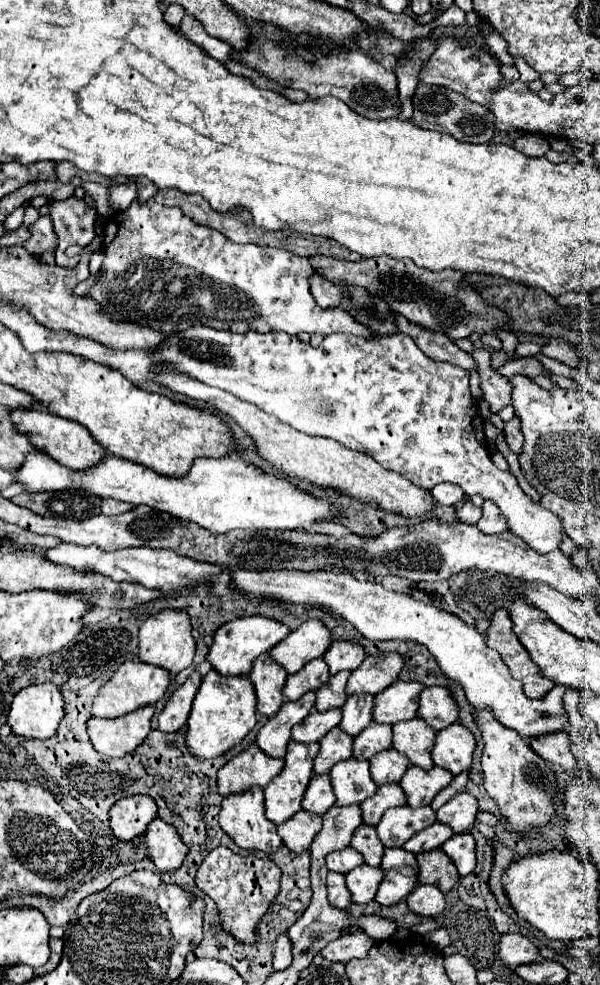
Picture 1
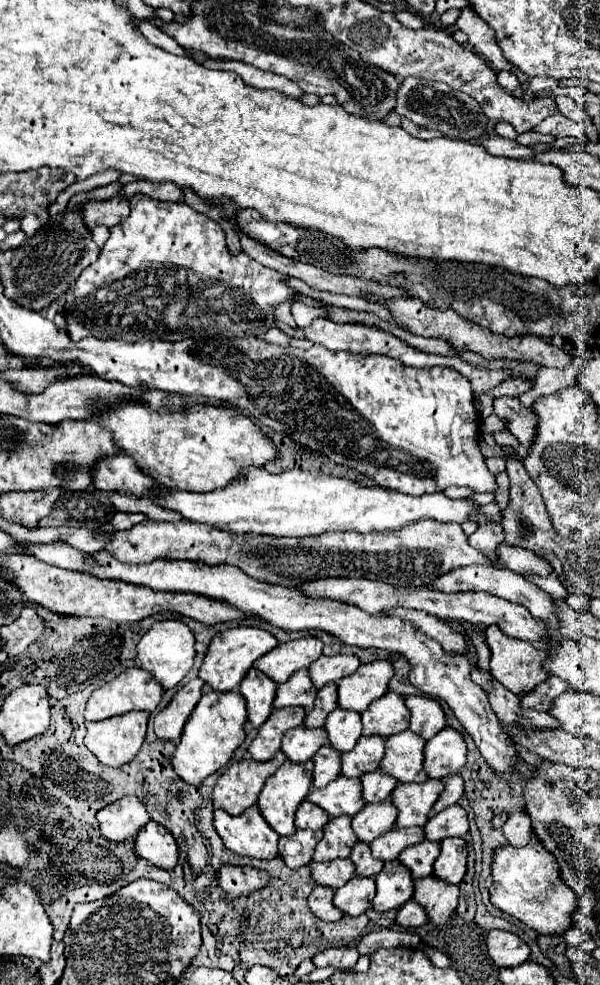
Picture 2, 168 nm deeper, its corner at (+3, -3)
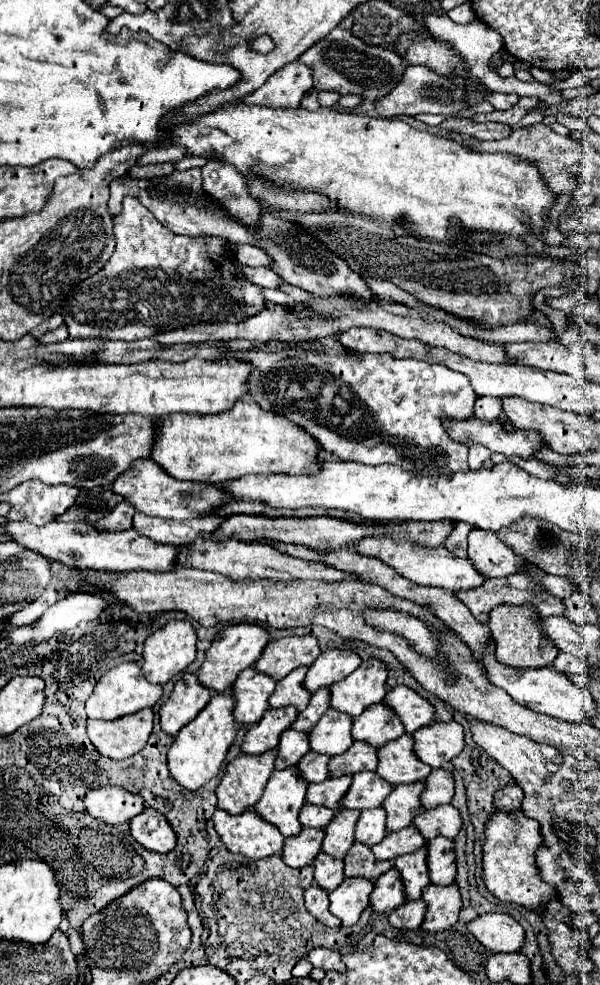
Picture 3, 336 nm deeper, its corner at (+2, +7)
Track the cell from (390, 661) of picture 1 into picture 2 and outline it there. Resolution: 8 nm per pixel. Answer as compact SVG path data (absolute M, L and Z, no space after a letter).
M375 660L361 664L355 674L341 678L337 682L337 704L343 710L363 712L373 700L387 692L387 684L393 676L393 666L389 660Z

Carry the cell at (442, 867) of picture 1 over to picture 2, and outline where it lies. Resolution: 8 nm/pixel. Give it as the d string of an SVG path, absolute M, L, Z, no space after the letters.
M427 876L427 878L415 882L413 900L425 908L431 924L441 926L457 910L459 886L445 884L443 880L439 880L435 876Z

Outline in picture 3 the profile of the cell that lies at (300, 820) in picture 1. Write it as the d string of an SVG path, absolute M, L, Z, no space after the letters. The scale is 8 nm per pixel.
M302 828L298 836L290 836L284 842L282 858L290 868L302 868L314 862L320 852L324 832L318 828Z

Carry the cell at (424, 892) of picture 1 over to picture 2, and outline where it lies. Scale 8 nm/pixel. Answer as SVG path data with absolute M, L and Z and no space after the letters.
M409 900L405 906L399 908L395 924L405 928L405 930L407 928L419 928L419 926L427 924L427 914L425 914L425 910L415 900Z

